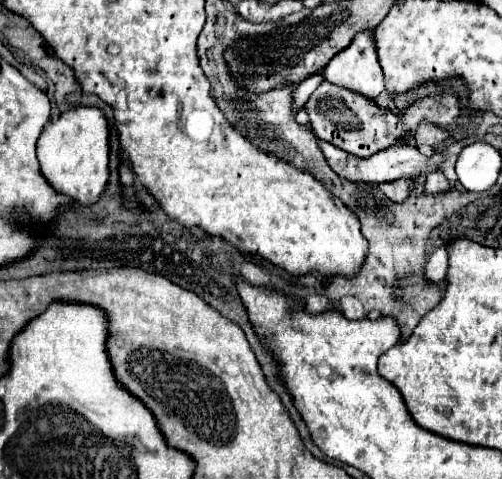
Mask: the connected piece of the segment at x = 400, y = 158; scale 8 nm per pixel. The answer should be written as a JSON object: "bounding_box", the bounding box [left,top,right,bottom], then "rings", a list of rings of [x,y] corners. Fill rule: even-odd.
{"bounding_box":[319,142,443,184],"rings":[[[319,142],[319,148],[323,150],[323,156],[327,158],[327,164],[333,168],[333,172],[355,184],[381,184],[381,182],[393,182],[393,180],[407,178],[407,176],[425,176],[425,174],[437,170],[437,164],[443,162],[443,156],[439,152],[435,152],[431,158],[427,158],[415,146],[407,146],[407,144],[403,144],[403,146],[395,144],[369,158],[351,156],[351,154],[331,146],[329,142]]]}

